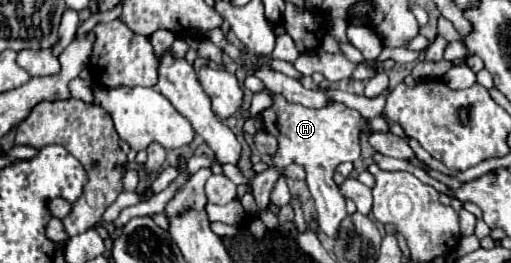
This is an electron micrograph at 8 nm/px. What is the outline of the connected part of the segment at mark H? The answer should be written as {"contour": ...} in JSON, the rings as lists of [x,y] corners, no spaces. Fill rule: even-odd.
{"contour":[[[273,95],[273,105],[261,111],[263,117],[263,129],[273,135],[279,143],[277,153],[271,157],[273,167],[283,169],[291,163],[303,165],[307,173],[307,183],[311,189],[311,195],[319,195],[319,227],[329,235],[337,237],[339,223],[345,219],[345,197],[339,193],[339,187],[333,181],[333,173],[339,163],[343,161],[355,161],[359,159],[359,137],[361,133],[367,133],[369,143],[375,151],[395,157],[395,159],[409,159],[415,153],[411,147],[391,131],[375,131],[371,129],[369,121],[355,109],[345,107],[343,103],[329,103],[329,107],[321,109],[309,109],[301,107],[299,103],[289,103],[287,99],[281,99],[281,95]]]}

